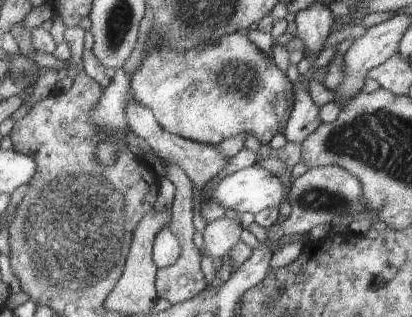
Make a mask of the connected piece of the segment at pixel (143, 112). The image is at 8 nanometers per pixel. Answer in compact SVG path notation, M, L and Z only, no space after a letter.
M131 97L127 108L127 117L131 131L141 139L144 139L149 147L156 151L156 154L168 164L179 166L190 180L195 184L195 188L203 189L216 178L218 173L228 165L230 161L218 146L202 144L182 138L181 136L169 133L162 128L162 125L155 119L154 113L144 105L141 105L134 97Z

